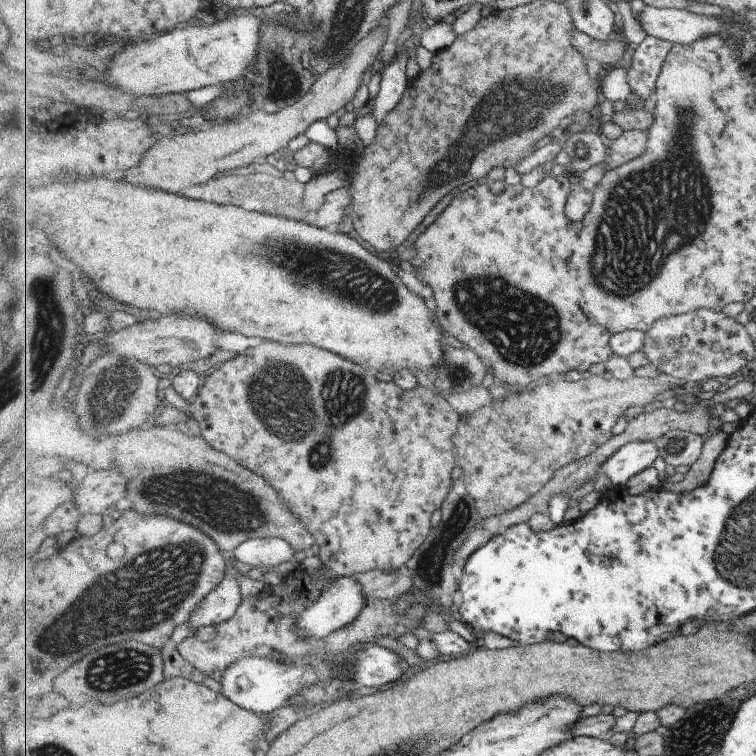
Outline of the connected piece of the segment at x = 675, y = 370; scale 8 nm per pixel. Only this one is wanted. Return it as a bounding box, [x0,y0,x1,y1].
[643,309,755,387]

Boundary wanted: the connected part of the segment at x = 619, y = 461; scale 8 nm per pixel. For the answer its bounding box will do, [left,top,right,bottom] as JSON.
[588,441,660,489]

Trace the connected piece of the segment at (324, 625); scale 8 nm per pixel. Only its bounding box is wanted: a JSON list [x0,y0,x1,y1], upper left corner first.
[298,575,369,639]

